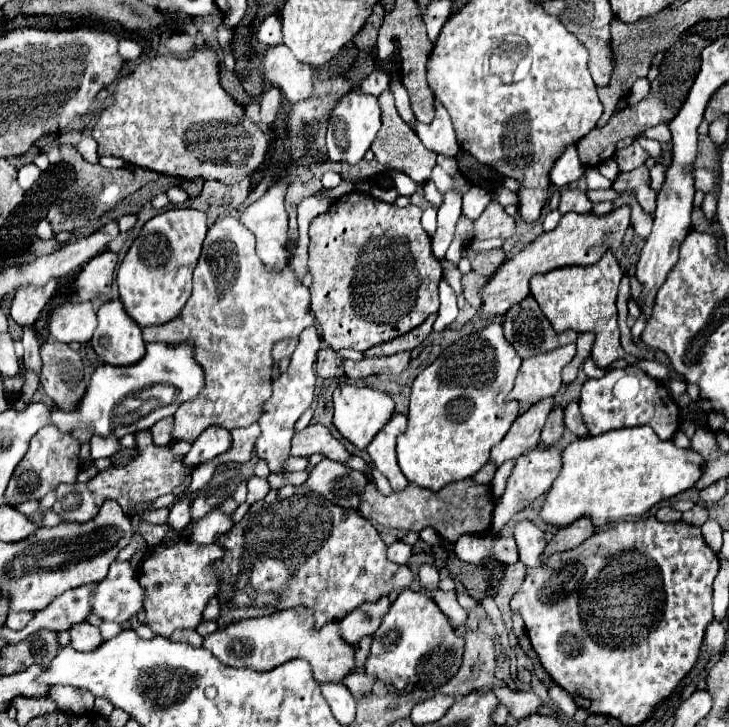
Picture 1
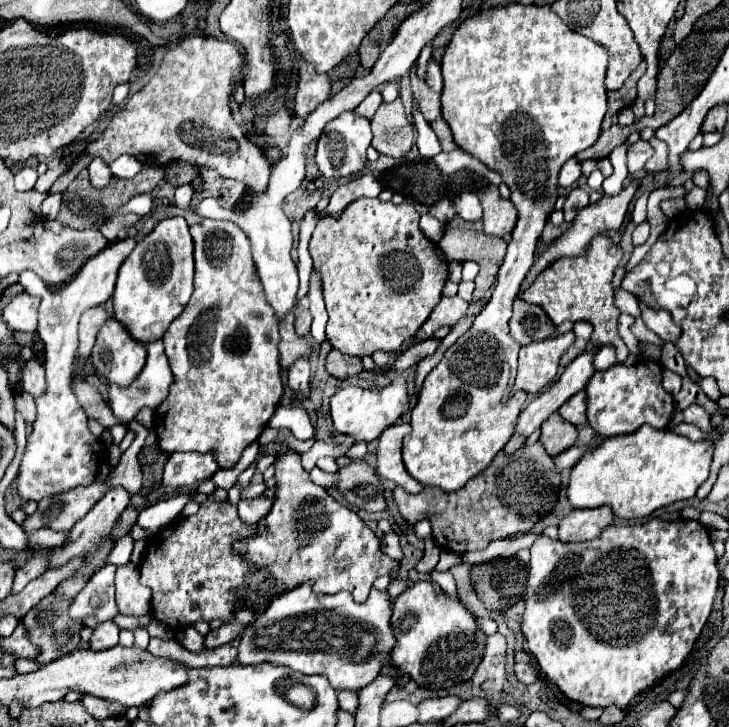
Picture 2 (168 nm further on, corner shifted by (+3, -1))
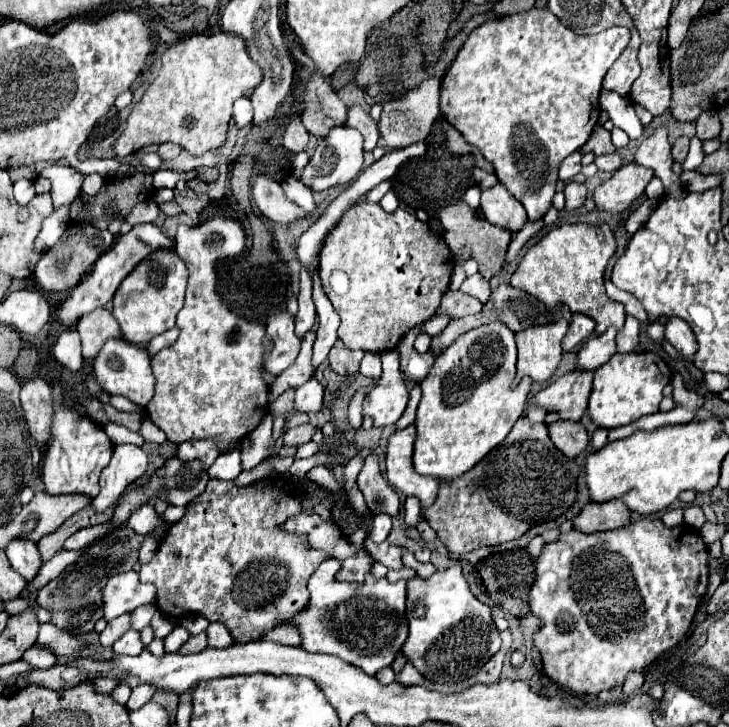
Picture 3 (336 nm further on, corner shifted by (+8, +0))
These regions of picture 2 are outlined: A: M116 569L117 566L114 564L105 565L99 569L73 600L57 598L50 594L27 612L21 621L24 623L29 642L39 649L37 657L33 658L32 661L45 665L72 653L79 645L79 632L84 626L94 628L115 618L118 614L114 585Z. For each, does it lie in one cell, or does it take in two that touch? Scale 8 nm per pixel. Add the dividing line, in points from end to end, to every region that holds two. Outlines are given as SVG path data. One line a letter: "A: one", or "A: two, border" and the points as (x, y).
A: two, border (72, 600), (67, 608), (67, 614), (73, 620), (80, 621), (84, 625)

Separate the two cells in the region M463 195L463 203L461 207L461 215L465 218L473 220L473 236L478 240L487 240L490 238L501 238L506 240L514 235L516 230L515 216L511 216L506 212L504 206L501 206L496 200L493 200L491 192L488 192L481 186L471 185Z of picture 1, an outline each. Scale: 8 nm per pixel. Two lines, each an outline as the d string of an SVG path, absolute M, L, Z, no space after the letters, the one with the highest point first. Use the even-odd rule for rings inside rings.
M471 185L470 189L467 189L462 195L461 215L473 221L480 218L480 215L482 215L493 199L491 192L475 185Z
M492 199L480 218L473 221L473 236L478 240L509 239L513 237L516 230L514 217L506 212L504 206Z

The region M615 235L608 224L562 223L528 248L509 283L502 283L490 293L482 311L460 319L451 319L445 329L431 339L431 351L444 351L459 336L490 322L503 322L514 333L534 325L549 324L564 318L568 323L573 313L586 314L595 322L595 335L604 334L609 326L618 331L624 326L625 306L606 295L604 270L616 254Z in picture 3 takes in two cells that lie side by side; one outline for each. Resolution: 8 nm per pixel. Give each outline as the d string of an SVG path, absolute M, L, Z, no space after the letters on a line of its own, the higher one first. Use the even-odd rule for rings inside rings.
M562 223L551 227L551 230L528 248L518 266L514 266L514 271L509 279L514 288L522 289L530 296L535 296L540 302L545 304L550 311L553 311L556 305L565 304L572 313L586 314L595 322L595 335L604 334L609 326L616 327L618 331L624 326L626 318L625 306L622 303L611 300L606 295L604 270L614 254L616 254L615 235L608 224L598 224L594 226L587 223Z
M502 283L490 293L490 298L484 303L480 313L466 316L465 318L451 319L445 329L441 331L439 335L435 336L435 338L431 339L430 349L431 351L444 351L448 349L448 346L452 345L459 336L465 334L465 332L490 322L503 322L512 332L518 333L530 326L557 322L559 318L566 319L568 323L573 319L573 313L570 312L565 304L558 304L553 311L550 311L550 309L540 302L538 298L535 298L535 296L530 296L530 294L527 294L524 290L514 288L509 283Z

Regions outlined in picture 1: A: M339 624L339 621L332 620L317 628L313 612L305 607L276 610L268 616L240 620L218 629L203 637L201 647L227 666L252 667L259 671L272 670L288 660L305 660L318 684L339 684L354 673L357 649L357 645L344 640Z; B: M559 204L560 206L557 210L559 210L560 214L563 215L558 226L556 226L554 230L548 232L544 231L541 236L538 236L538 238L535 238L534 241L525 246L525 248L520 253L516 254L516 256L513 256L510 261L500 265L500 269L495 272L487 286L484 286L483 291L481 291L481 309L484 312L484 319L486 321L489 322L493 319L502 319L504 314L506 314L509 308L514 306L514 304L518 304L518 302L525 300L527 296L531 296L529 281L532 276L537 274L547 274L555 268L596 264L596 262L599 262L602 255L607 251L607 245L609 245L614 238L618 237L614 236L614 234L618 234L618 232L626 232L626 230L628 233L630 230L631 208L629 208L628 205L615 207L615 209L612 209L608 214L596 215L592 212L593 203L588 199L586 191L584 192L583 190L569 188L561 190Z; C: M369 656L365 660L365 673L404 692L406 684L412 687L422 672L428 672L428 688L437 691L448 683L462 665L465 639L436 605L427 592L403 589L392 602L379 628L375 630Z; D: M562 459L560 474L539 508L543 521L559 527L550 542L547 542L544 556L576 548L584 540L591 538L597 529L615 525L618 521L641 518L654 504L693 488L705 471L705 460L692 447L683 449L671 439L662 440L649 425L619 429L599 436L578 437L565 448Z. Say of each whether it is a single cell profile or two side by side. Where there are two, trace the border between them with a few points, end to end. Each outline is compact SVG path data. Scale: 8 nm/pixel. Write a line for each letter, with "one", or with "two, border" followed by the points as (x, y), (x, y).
A: one
B: two, border (591, 212), (569, 211), (563, 214)
C: one
D: two, border (559, 527), (570, 523), (577, 517), (585, 515), (591, 519), (596, 529)

